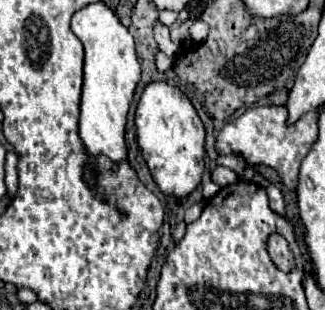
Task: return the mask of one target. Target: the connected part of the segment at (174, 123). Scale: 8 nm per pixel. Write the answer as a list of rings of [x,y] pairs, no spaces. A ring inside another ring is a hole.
[[[151,82],[137,104],[135,126],[139,148],[161,192],[175,198],[185,198],[191,194],[201,184],[205,158],[205,126],[191,100],[177,86],[169,86],[167,82]]]

